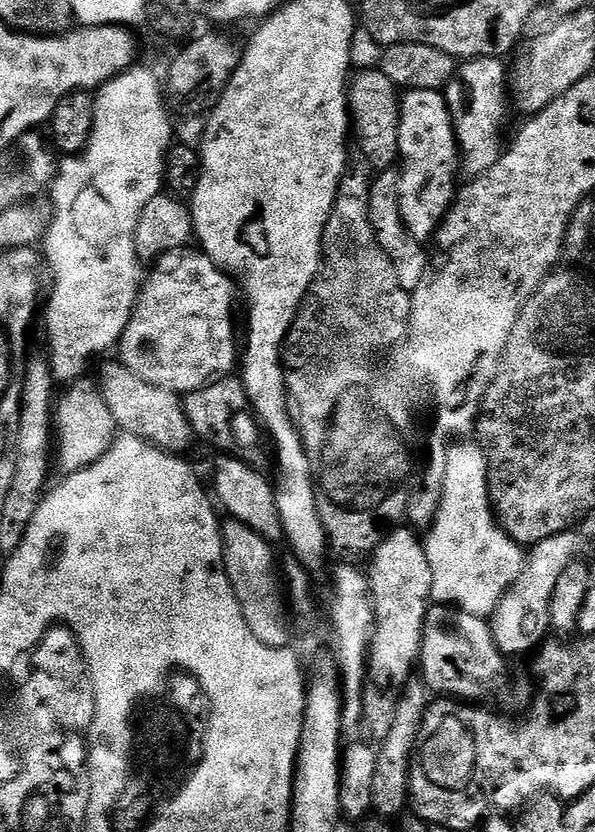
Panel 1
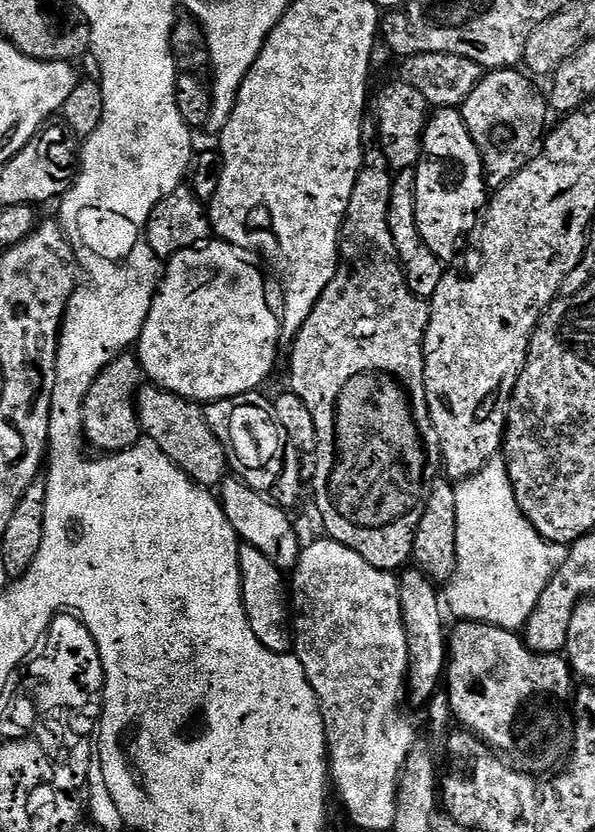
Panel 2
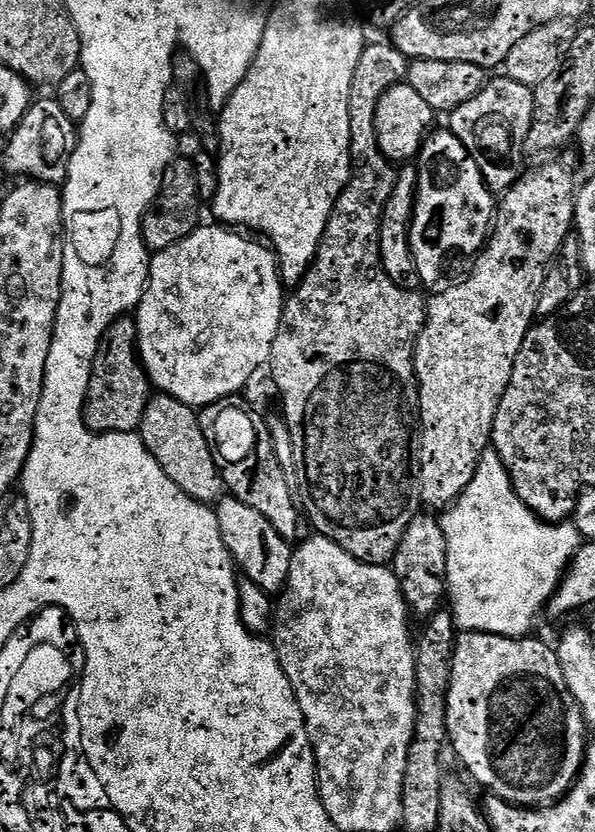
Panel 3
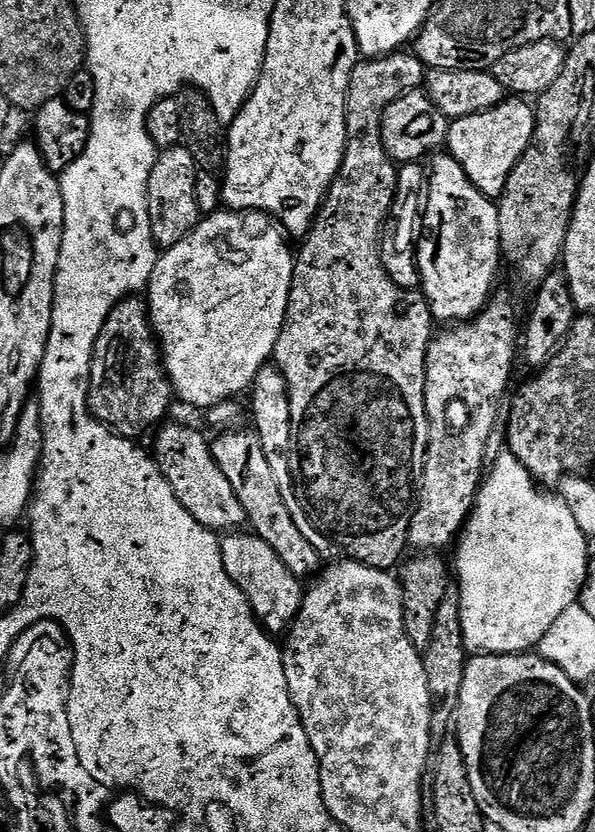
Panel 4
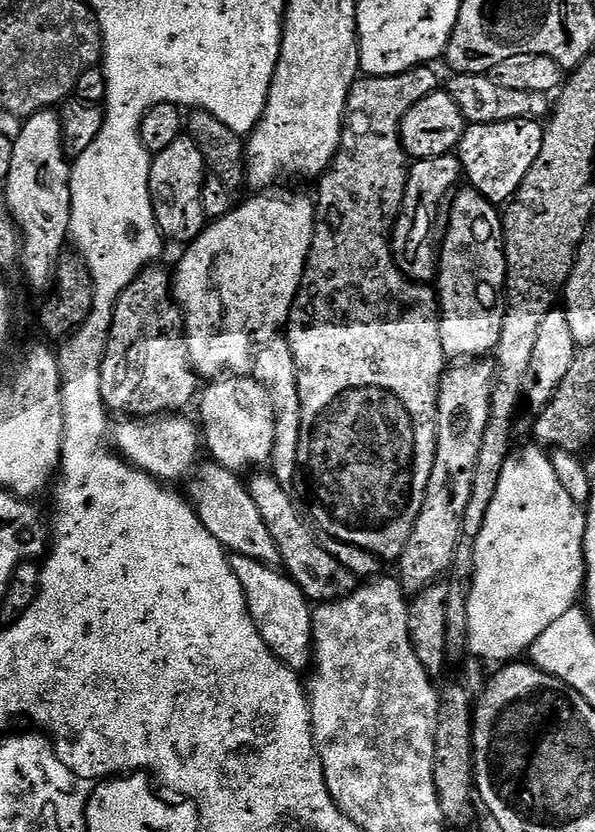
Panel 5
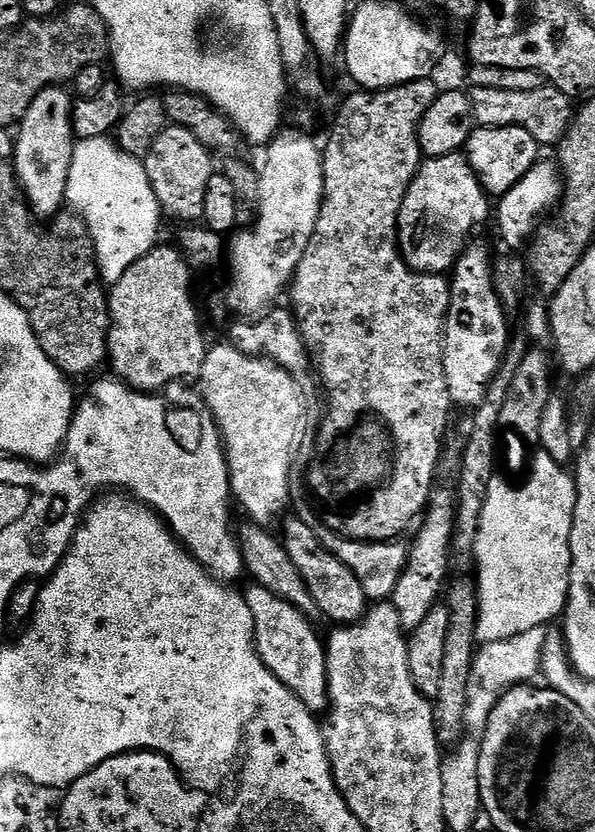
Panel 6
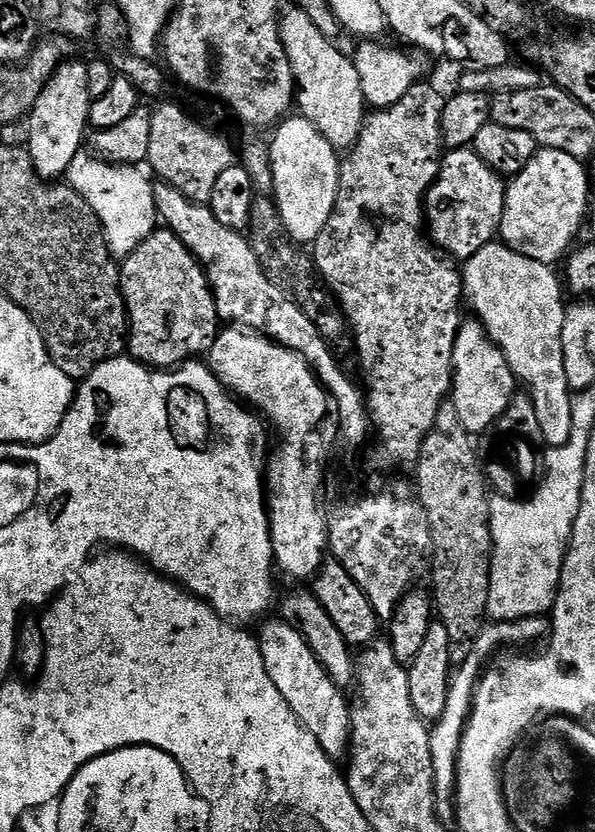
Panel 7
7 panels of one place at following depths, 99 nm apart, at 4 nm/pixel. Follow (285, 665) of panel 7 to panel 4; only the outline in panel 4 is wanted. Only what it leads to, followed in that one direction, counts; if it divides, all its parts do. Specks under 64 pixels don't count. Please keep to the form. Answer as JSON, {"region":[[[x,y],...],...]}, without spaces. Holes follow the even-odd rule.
{"region":[[[233,530],[227,533],[221,539],[220,549],[226,572],[244,591],[244,597],[256,613],[261,625],[272,634],[287,633],[304,602],[305,589],[302,587],[301,577],[295,576],[288,569],[286,562],[274,552],[274,546],[267,544],[263,536],[253,534],[251,531]]]}

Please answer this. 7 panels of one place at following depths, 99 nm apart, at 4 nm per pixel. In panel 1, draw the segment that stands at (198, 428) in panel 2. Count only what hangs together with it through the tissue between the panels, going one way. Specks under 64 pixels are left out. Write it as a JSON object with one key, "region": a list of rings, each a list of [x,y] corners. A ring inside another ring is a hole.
{"region":[[[124,363],[102,365],[98,387],[121,433],[142,438],[155,448],[173,454],[184,454],[194,441],[192,427],[184,413],[183,399],[175,392],[138,378]]]}

